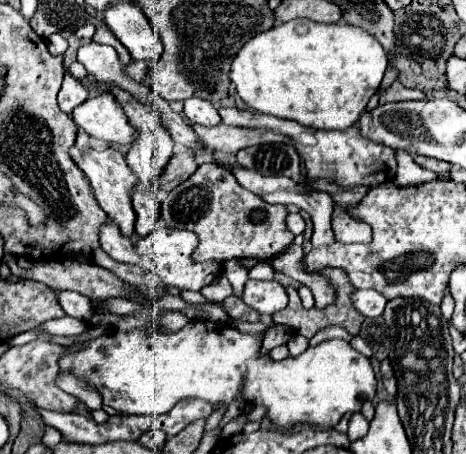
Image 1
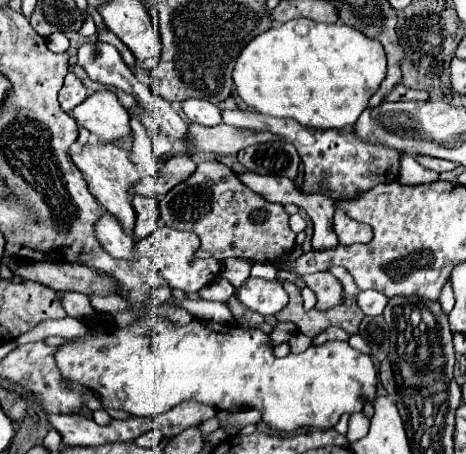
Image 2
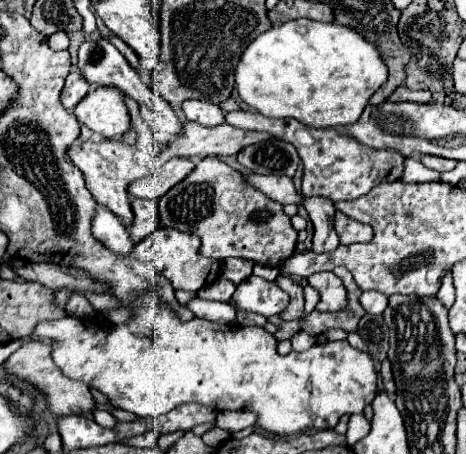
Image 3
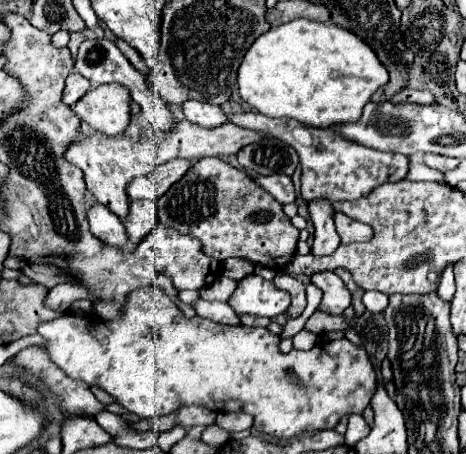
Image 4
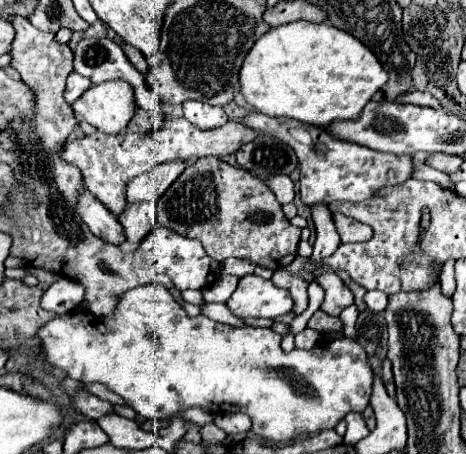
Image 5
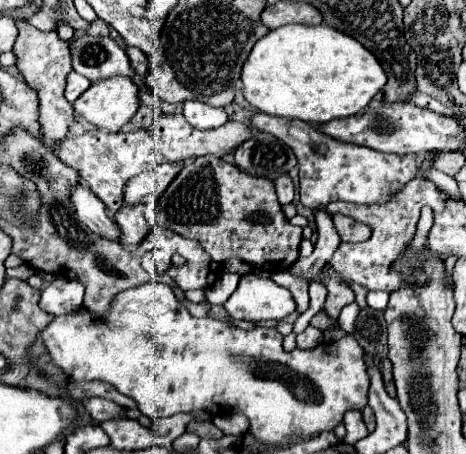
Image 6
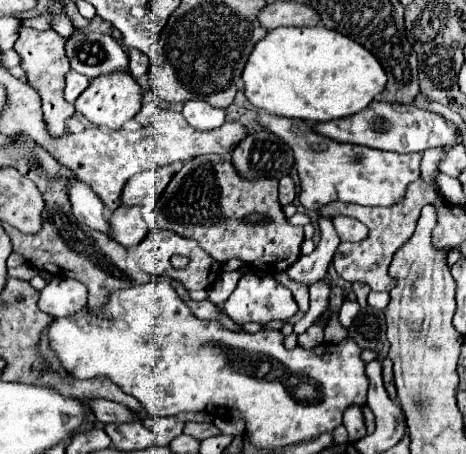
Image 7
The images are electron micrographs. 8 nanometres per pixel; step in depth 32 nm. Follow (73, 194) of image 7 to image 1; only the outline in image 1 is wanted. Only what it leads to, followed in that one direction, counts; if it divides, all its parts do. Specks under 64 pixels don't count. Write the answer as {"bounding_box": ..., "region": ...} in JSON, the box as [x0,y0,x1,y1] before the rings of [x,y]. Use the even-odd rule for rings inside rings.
{"bounding_box":[100,218,140,264],"region":[[[106,218],[106,222],[100,226],[100,246],[102,250],[112,256],[114,260],[128,262],[128,264],[140,264],[140,256],[134,252],[134,244],[130,238],[126,238],[116,224]]]}

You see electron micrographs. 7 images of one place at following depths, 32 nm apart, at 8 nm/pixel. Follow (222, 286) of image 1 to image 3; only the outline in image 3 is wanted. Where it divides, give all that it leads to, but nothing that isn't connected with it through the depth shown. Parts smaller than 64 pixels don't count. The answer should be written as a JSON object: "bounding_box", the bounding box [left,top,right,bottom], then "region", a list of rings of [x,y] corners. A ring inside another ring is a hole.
{"bounding_box":[202,278,236,302],"region":[[[218,278],[212,282],[208,288],[202,288],[204,300],[218,300],[218,302],[228,302],[236,290],[236,284],[228,278]]]}

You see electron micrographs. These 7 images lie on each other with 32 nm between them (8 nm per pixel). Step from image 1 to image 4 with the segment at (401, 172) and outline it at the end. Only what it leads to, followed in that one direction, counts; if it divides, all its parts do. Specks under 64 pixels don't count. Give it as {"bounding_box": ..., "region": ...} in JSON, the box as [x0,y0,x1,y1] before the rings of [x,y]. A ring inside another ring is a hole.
{"bounding_box":[408,160,446,184],"region":[[[412,160],[412,168],[410,168],[410,172],[408,172],[408,178],[410,178],[410,180],[436,180],[436,182],[446,184],[442,172],[432,170],[432,168],[428,168],[424,162],[416,162],[416,160]]]}

